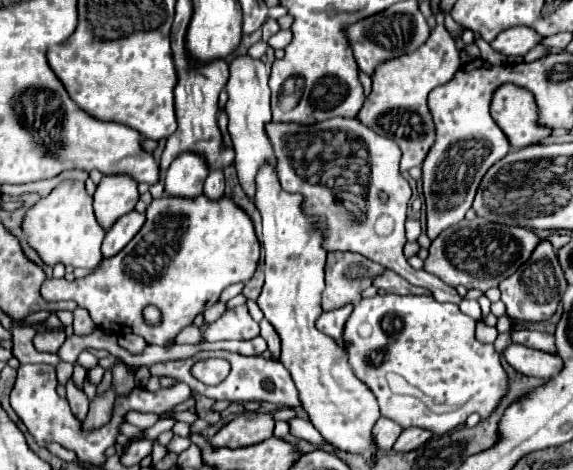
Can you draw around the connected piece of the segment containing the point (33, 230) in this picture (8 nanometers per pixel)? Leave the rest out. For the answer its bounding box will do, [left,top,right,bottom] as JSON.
[22,183,104,269]

